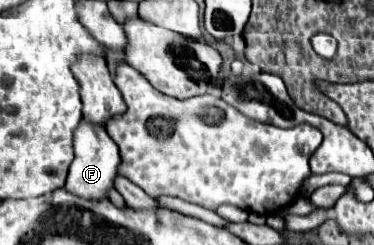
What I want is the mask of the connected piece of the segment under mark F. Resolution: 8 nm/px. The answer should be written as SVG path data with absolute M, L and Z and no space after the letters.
M81 121L75 129L75 159L69 169L69 177L65 183L65 189L77 197L83 197L87 201L103 201L109 197L109 191L113 189L115 177L119 175L117 167L121 163L119 147L113 143L113 139L107 135L107 131L99 125L91 125Z

